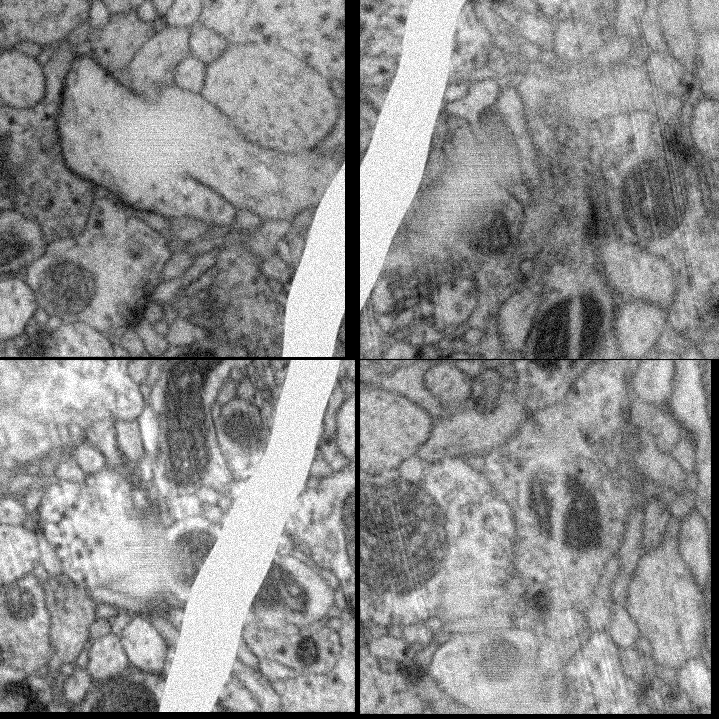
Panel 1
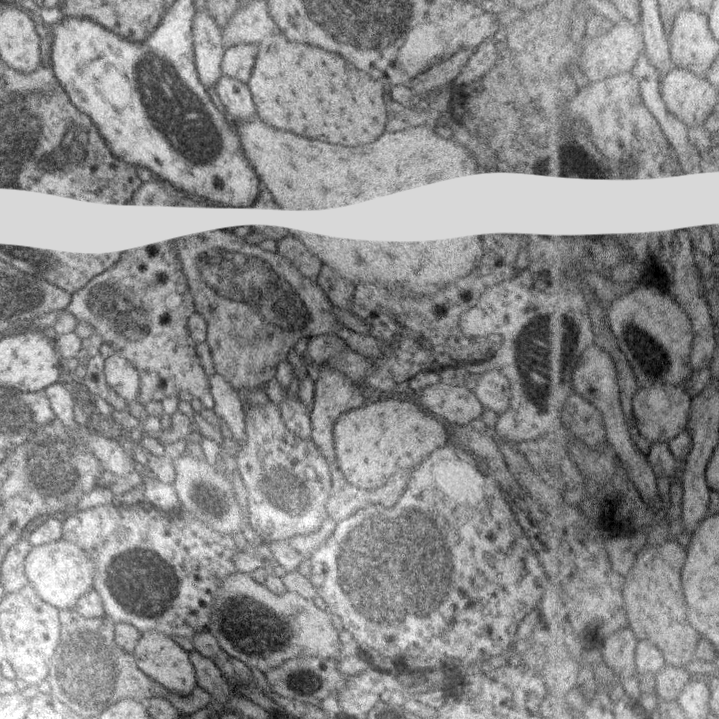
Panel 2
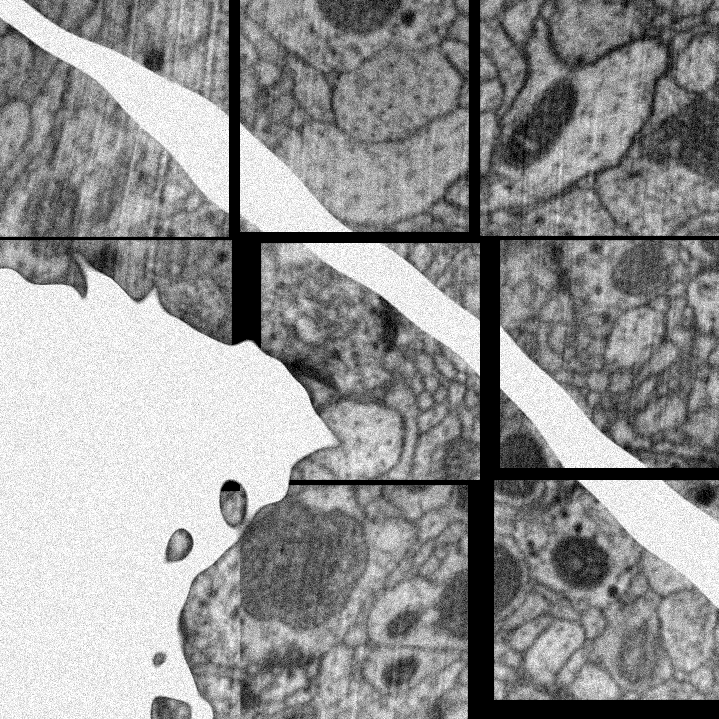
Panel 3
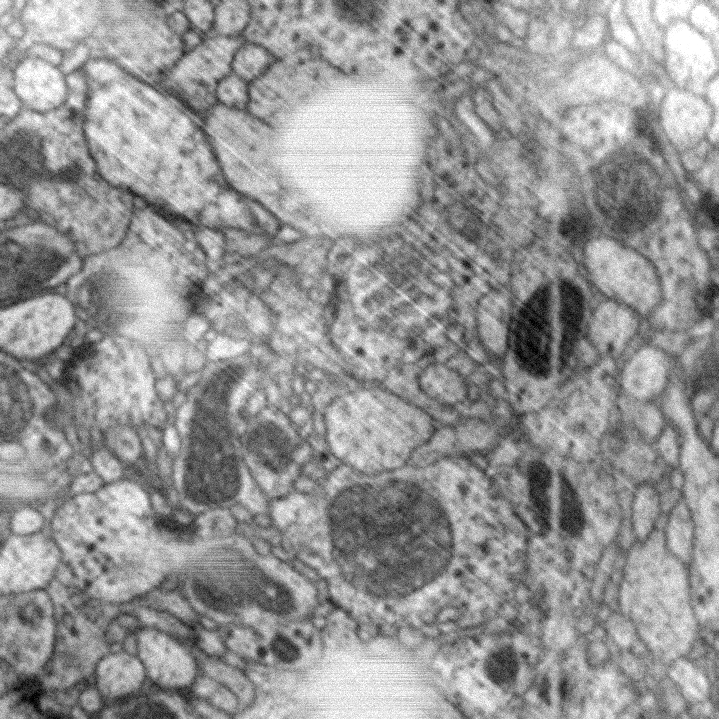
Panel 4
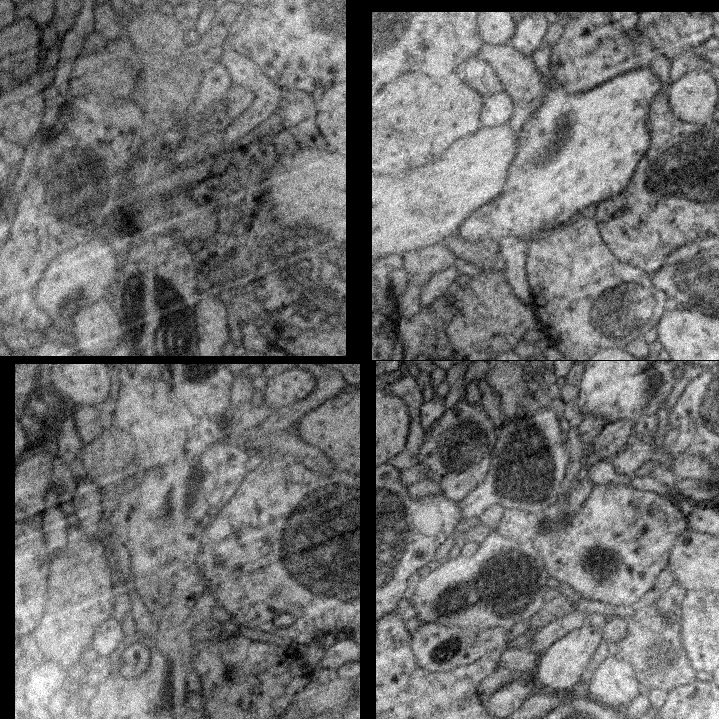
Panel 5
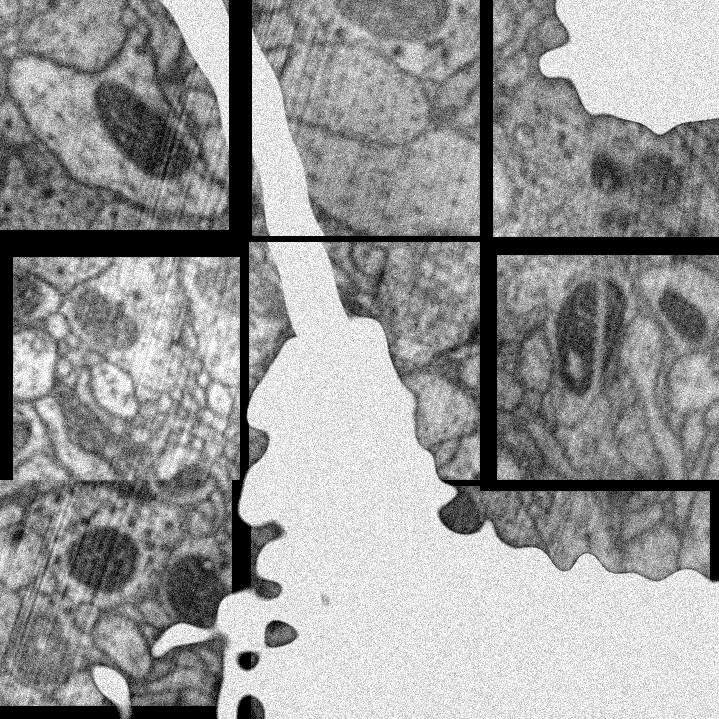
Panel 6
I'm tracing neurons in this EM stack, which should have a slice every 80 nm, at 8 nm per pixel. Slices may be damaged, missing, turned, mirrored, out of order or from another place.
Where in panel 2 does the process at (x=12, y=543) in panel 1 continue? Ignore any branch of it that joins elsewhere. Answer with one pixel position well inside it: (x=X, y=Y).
(x=60, y=573)

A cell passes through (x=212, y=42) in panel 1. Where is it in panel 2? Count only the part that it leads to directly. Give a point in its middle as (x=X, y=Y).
(x=239, y=61)

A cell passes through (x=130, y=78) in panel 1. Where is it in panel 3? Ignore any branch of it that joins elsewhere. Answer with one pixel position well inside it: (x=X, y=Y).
(x=488, y=35)

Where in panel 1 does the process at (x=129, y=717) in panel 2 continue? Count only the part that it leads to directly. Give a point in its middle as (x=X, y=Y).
(x=107, y=659)

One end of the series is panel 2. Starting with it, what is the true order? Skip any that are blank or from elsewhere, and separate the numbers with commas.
2, 6, 3, 5, 4, 1

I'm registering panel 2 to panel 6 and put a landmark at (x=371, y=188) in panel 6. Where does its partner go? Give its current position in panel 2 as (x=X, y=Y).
(x=333, y=191)

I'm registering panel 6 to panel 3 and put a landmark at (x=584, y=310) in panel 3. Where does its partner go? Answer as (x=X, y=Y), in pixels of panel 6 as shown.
(x=163, y=364)

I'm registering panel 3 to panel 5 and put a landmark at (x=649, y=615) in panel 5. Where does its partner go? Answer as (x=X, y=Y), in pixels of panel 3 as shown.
(x=629, y=617)

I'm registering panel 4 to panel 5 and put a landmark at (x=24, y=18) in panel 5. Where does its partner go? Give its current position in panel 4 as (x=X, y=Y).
(x=680, y=22)

